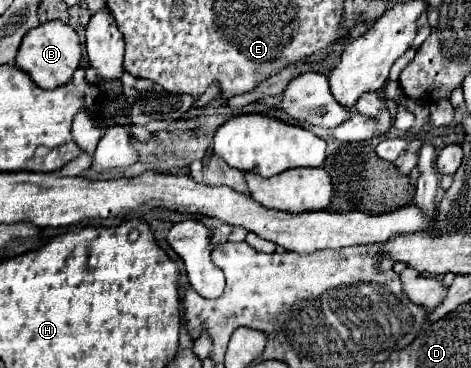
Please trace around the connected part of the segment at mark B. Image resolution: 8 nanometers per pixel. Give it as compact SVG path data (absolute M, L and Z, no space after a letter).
M52 20L32 28L22 38L22 44L16 54L16 66L22 68L40 88L52 90L56 86L70 82L74 70L80 64L80 58L82 58L82 44L76 30L68 24L62 24L60 20Z

